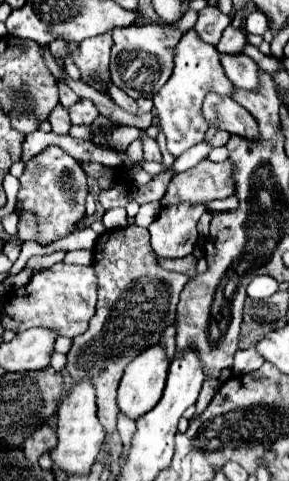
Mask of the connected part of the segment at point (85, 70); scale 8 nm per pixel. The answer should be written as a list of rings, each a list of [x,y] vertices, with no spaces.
[[[104,33],[102,37],[90,37],[82,43],[78,43],[76,51],[72,51],[72,59],[74,65],[80,69],[80,79],[98,89],[104,91],[118,107],[136,113],[138,105],[132,97],[128,97],[126,93],[122,93],[122,89],[118,89],[112,79],[110,79],[110,69],[108,69],[108,61],[110,61],[110,47],[112,47],[112,37],[110,33]]]

